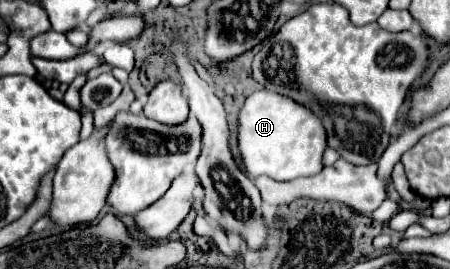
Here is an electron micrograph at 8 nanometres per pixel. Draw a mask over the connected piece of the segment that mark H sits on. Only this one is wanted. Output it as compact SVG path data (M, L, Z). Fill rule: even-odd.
M266 89L246 97L238 113L238 149L250 179L260 175L268 175L274 181L312 177L322 171L324 147L326 131L322 121L304 105Z

